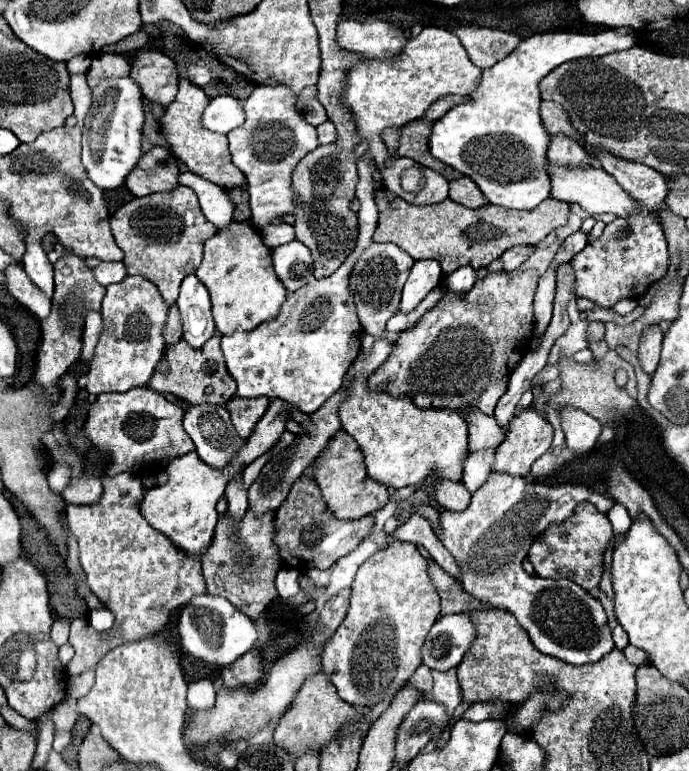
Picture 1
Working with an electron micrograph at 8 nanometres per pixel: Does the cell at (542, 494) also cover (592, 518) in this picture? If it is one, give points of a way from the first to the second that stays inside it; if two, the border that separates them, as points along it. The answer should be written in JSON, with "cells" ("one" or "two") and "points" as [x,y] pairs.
{"cells":"two","points":[[533,544],[553,524],[559,525],[567,521],[574,514],[578,505],[581,505],[583,502],[592,503],[600,513],[607,514]]}

